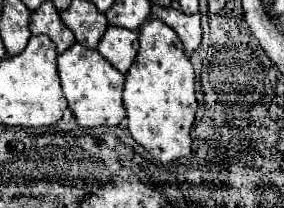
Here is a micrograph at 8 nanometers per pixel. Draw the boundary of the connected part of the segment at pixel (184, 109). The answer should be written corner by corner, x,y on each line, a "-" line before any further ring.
146,20
140,26
138,32
140,50
136,56
136,62
130,66
126,74
124,84
124,106
128,114
128,130
130,136
144,146
156,160
162,164
168,164
176,158
188,158
192,154
192,138
190,130
196,120
196,90
194,90
194,68
188,56
184,54
184,48
180,44
180,38
172,28
168,28
162,20

